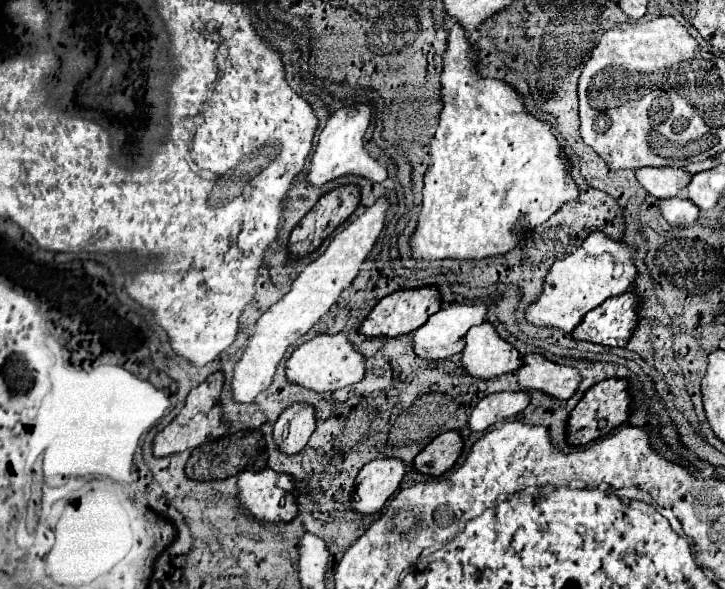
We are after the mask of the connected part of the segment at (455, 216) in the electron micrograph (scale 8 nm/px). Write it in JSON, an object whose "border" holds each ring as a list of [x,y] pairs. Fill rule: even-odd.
{"border":[[[446,48],[444,52],[444,72],[440,76],[444,108],[436,134],[430,140],[430,166],[424,174],[422,208],[416,230],[410,236],[414,260],[482,260],[506,254],[520,240],[516,224],[536,228],[546,222],[556,208],[578,196],[578,188],[568,176],[568,162],[560,154],[550,126],[526,114],[520,94],[516,94],[512,86],[506,86],[502,80],[478,76],[468,56],[470,48]]]}

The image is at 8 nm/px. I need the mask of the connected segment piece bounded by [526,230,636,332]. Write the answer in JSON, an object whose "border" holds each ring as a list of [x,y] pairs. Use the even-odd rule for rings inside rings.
{"border":[[[600,230],[592,232],[576,252],[556,260],[544,278],[544,288],[536,302],[526,308],[526,322],[542,328],[556,328],[570,332],[588,310],[600,306],[604,300],[624,294],[632,288],[636,266],[632,264],[634,248],[624,242],[608,240]]]}

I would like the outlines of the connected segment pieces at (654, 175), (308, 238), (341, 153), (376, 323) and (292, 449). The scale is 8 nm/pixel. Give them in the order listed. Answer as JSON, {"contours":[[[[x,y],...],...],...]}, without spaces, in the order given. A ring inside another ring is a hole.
{"contours":[[[[640,168],[634,170],[640,186],[656,198],[672,198],[682,194],[690,182],[690,174],[682,168]]],[[[352,184],[324,194],[316,206],[298,222],[288,240],[290,258],[302,258],[320,248],[320,244],[356,210],[360,190]]],[[[356,104],[356,106],[348,106],[348,108],[340,108],[336,110],[324,130],[318,136],[318,144],[316,150],[310,158],[310,170],[308,170],[308,184],[310,186],[322,186],[326,182],[332,182],[340,176],[358,176],[358,178],[366,178],[370,182],[384,182],[386,180],[386,168],[378,166],[376,160],[372,160],[368,156],[368,152],[364,150],[364,132],[370,124],[370,106],[366,104]]],[[[416,288],[416,290],[398,290],[394,294],[384,296],[370,312],[370,316],[364,318],[364,322],[360,324],[358,332],[364,334],[366,338],[394,338],[394,336],[402,336],[402,334],[410,334],[416,328],[420,328],[422,324],[426,324],[426,320],[436,314],[440,308],[440,294],[436,288]]],[[[294,404],[284,410],[274,424],[274,442],[280,452],[294,456],[302,452],[316,428],[314,410],[308,404]]]]}

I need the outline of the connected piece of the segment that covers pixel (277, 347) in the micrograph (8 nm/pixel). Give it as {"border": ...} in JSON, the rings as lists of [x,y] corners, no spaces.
{"border":[[[382,198],[374,206],[370,206],[362,216],[358,216],[350,226],[346,226],[340,234],[336,234],[328,250],[320,258],[316,258],[312,264],[308,264],[306,270],[292,282],[292,290],[284,298],[280,298],[276,304],[272,304],[256,320],[248,346],[242,358],[234,366],[230,390],[232,390],[232,398],[238,404],[252,404],[254,398],[270,386],[274,370],[282,360],[286,348],[292,342],[296,342],[300,336],[304,336],[330,310],[330,306],[336,302],[340,292],[346,286],[350,286],[350,282],[358,274],[360,264],[370,254],[372,246],[376,244],[384,228],[386,210],[388,210],[388,198]]]}

